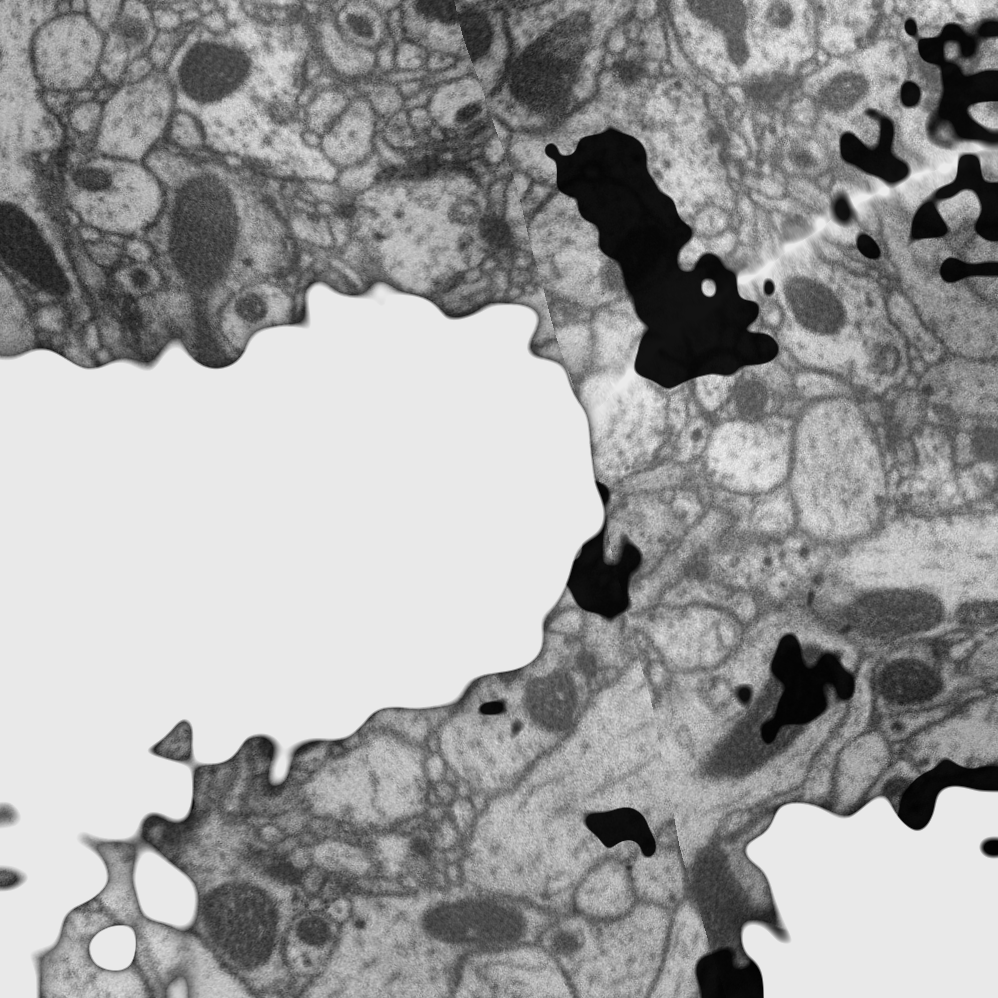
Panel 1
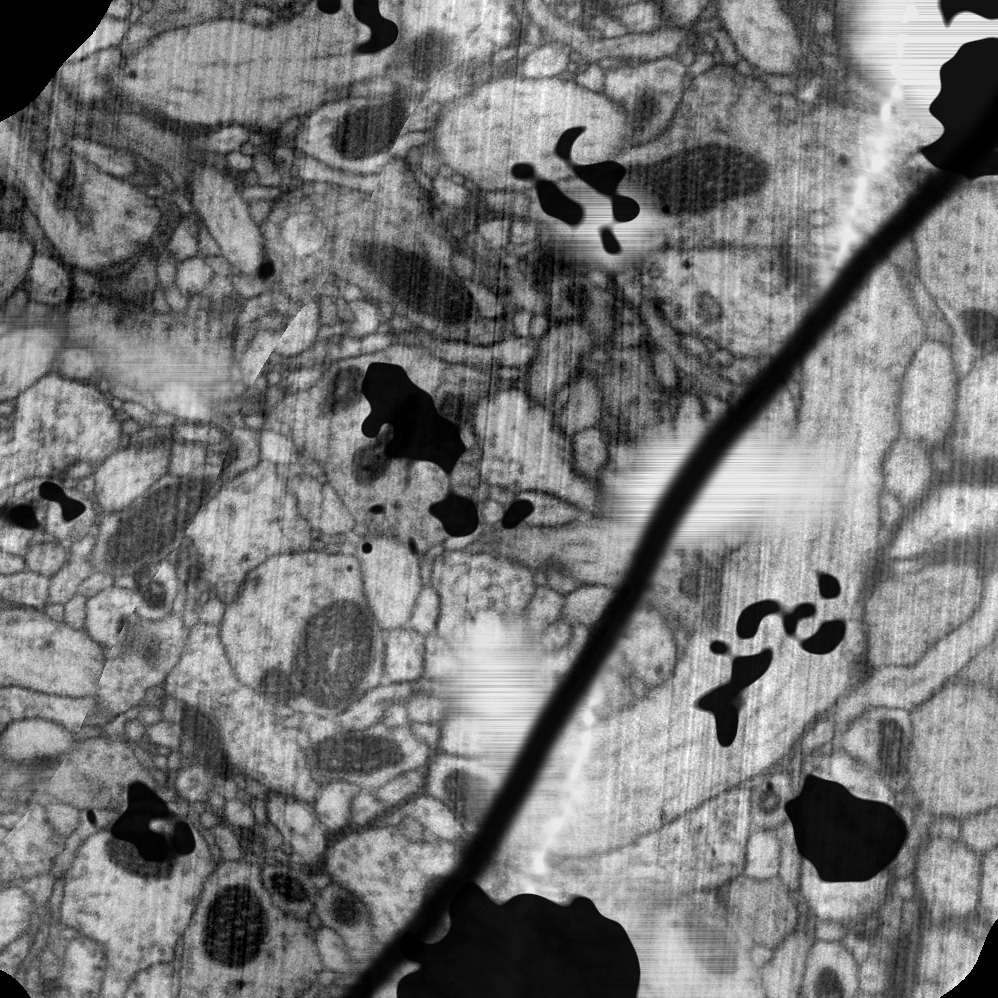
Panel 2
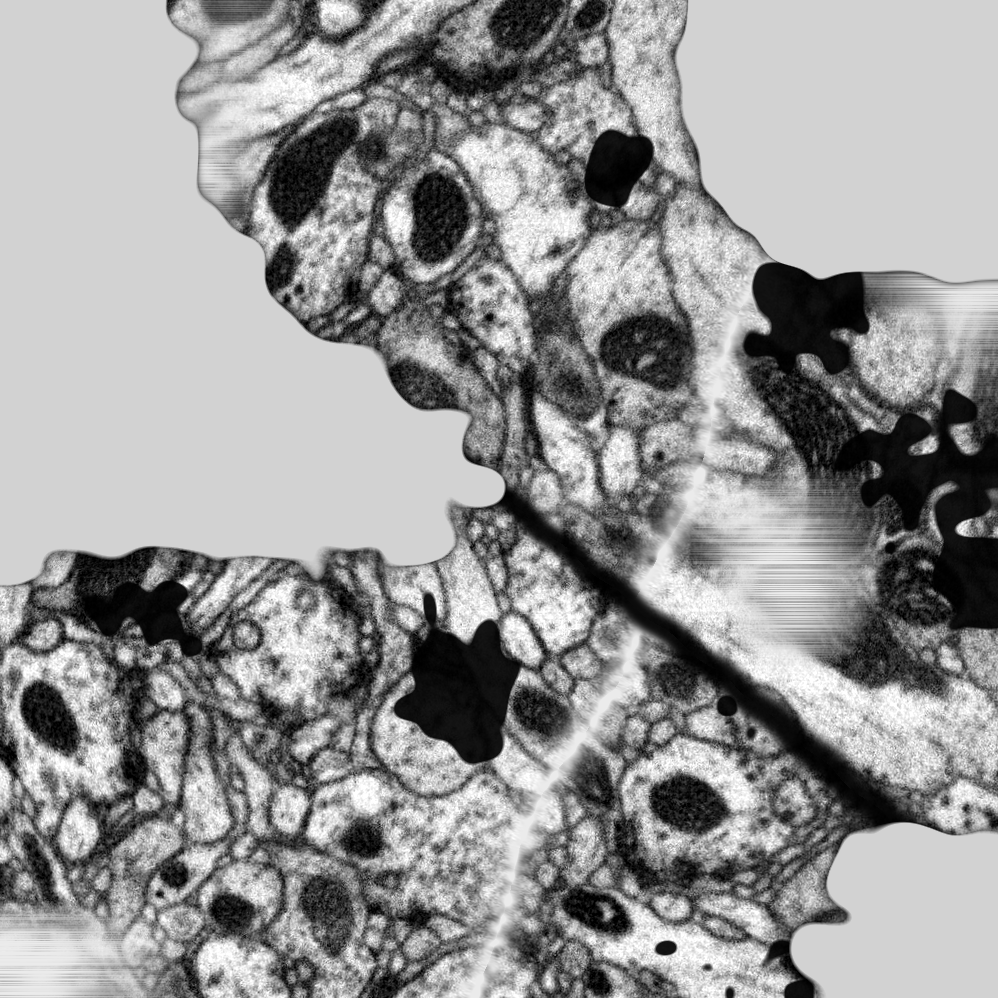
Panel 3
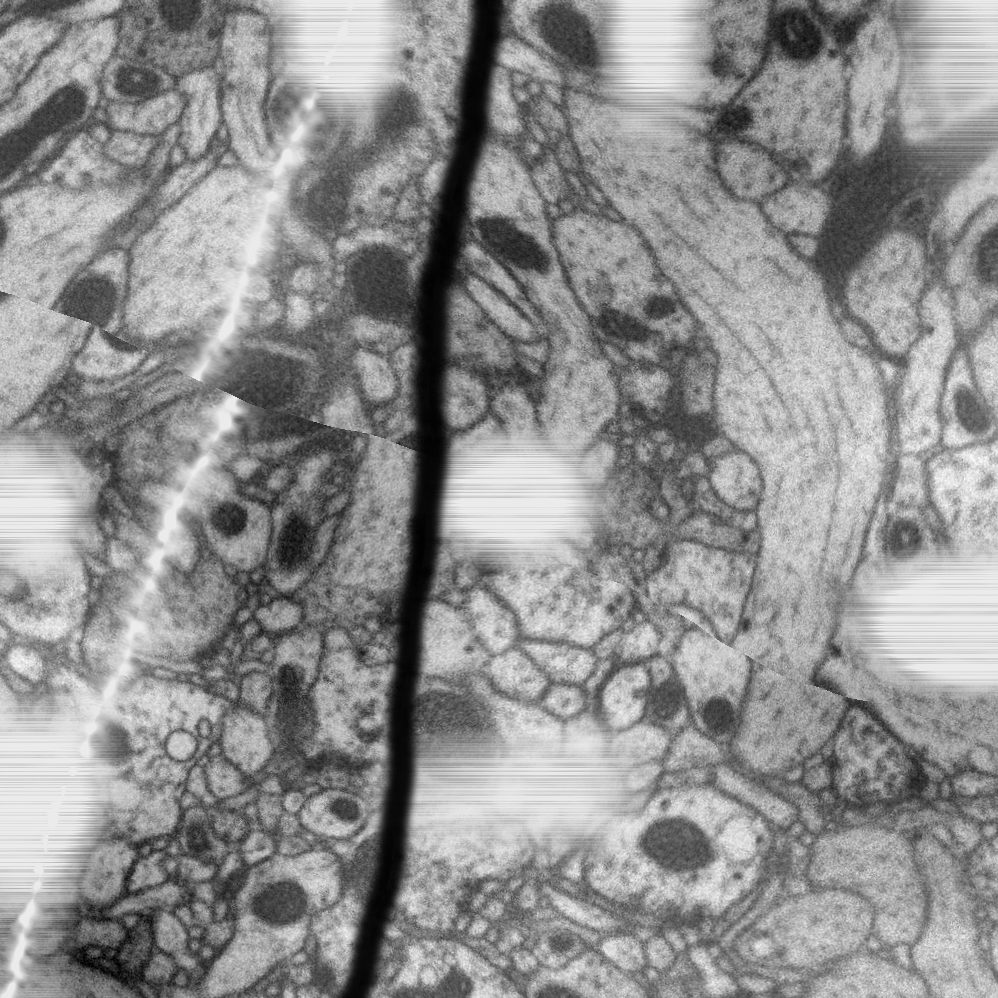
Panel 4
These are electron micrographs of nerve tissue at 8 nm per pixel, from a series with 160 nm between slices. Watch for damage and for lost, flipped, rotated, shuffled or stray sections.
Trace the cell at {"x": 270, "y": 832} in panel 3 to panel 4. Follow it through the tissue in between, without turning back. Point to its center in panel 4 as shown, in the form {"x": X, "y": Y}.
{"x": 256, "y": 687}

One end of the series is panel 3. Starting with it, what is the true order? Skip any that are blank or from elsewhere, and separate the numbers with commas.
3, 1, 4, 2

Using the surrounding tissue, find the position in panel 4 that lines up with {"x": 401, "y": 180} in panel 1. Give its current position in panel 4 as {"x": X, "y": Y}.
{"x": 302, "y": 736}

